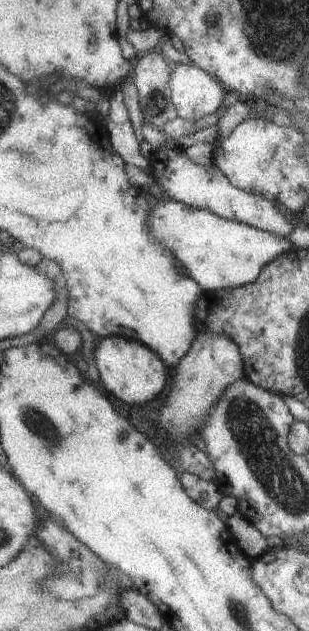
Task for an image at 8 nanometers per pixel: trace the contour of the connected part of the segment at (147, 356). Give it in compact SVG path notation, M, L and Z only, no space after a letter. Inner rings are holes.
M124 336L102 337L94 351L96 368L102 376L102 383L110 394L118 396L122 402L144 406L152 402L168 384L166 377L171 368L155 351L142 342L124 338Z

